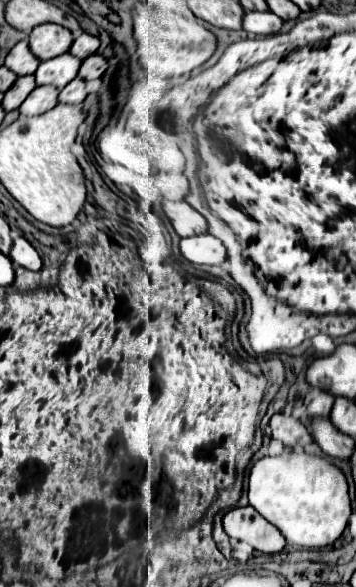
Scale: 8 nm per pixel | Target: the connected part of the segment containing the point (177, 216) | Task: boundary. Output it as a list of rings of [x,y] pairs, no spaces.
[[[185,200],[163,202],[163,214],[171,220],[171,224],[179,236],[191,236],[191,234],[207,232],[205,218],[195,208],[191,208]]]

